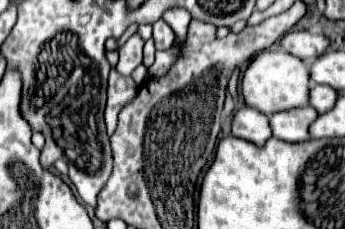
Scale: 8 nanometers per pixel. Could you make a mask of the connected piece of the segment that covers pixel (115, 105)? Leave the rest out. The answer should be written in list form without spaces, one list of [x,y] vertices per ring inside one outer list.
[[[116,67],[110,69],[110,81],[108,81],[108,105],[106,105],[106,127],[108,133],[112,135],[112,131],[116,129],[116,121],[118,121],[118,113],[122,111],[124,103],[128,105],[134,97],[136,97],[136,83],[132,77],[124,77],[116,71]]]

